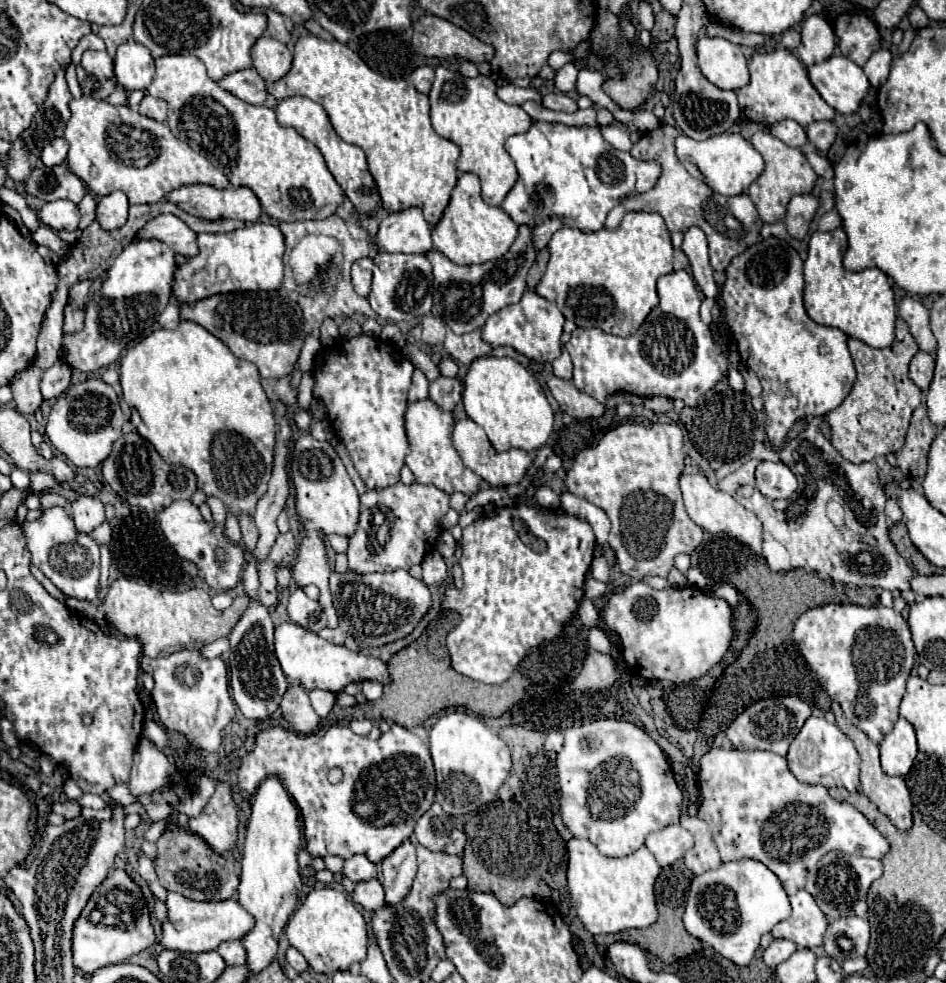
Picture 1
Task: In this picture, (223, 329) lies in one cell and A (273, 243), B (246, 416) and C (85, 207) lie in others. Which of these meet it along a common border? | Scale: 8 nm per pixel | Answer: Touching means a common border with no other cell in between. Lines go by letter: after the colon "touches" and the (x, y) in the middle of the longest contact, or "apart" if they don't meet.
A: touches (226, 293)
B: touches (225, 345)
C: apart

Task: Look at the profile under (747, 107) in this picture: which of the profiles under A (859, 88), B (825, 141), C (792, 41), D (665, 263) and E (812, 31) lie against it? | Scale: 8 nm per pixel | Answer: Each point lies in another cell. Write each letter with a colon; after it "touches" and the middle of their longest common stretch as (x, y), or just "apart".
A: touches (819, 93)
B: touches (819, 120)
C: touches (786, 49)
D: apart
E: touches (800, 59)

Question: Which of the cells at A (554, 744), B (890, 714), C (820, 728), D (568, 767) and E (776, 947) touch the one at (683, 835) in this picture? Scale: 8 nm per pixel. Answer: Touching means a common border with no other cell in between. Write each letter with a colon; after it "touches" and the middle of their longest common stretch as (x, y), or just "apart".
A: apart
B: apart
C: apart
D: touches (659, 829)
E: apart

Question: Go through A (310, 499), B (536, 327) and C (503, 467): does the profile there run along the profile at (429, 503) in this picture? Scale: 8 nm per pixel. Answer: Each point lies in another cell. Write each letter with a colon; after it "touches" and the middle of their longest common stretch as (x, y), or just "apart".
A: touches (358, 517)
B: apart
C: apart

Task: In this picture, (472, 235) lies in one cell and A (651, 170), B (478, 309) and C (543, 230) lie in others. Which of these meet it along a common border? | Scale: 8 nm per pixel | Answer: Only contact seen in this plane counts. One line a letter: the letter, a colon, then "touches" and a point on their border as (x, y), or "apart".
A: touches (509, 215)
B: touches (484, 261)
C: apart

